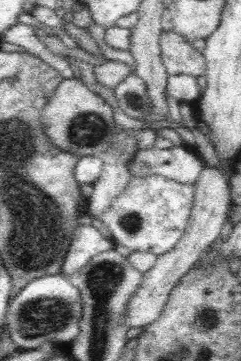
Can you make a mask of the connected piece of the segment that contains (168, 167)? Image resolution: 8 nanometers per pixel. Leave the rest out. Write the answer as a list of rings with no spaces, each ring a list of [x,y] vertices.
[[[185,146],[170,148],[138,148],[130,160],[130,178],[162,175],[182,184],[196,184],[204,161],[193,149]]]

